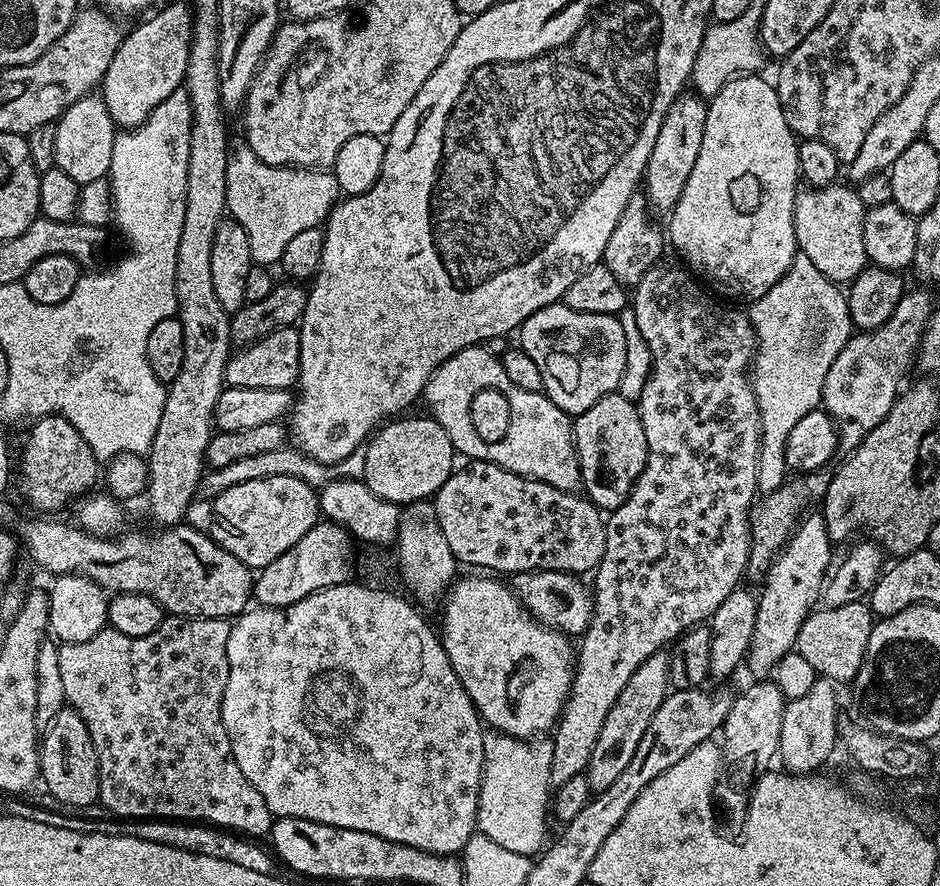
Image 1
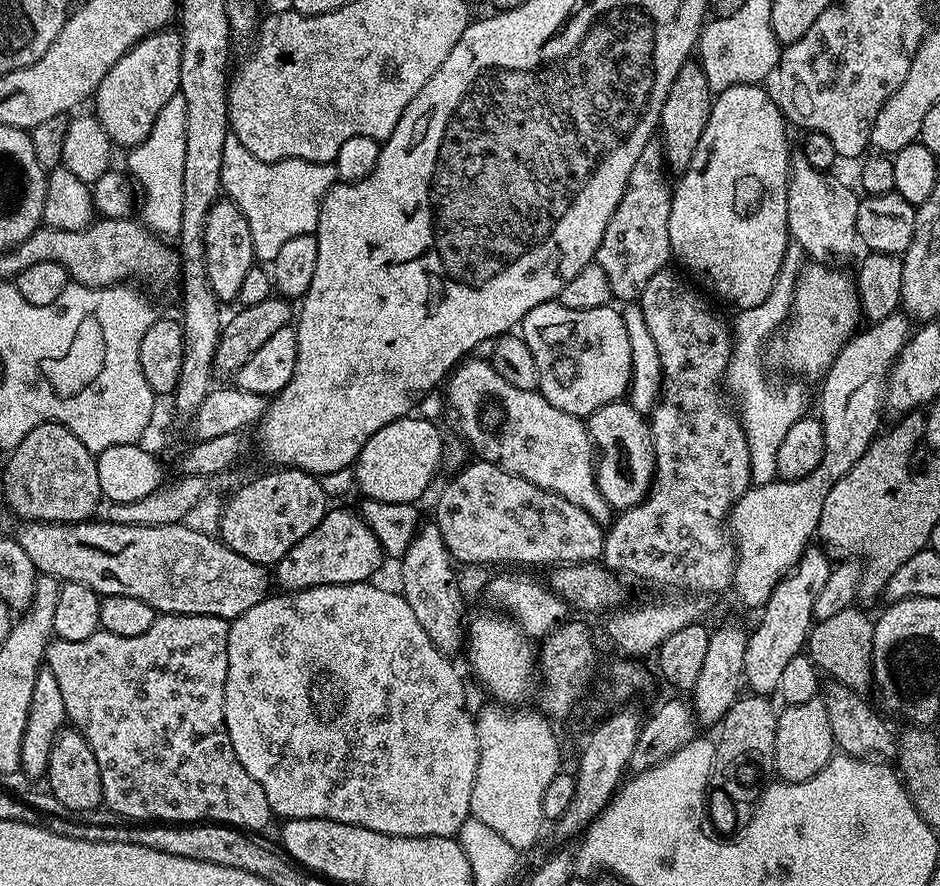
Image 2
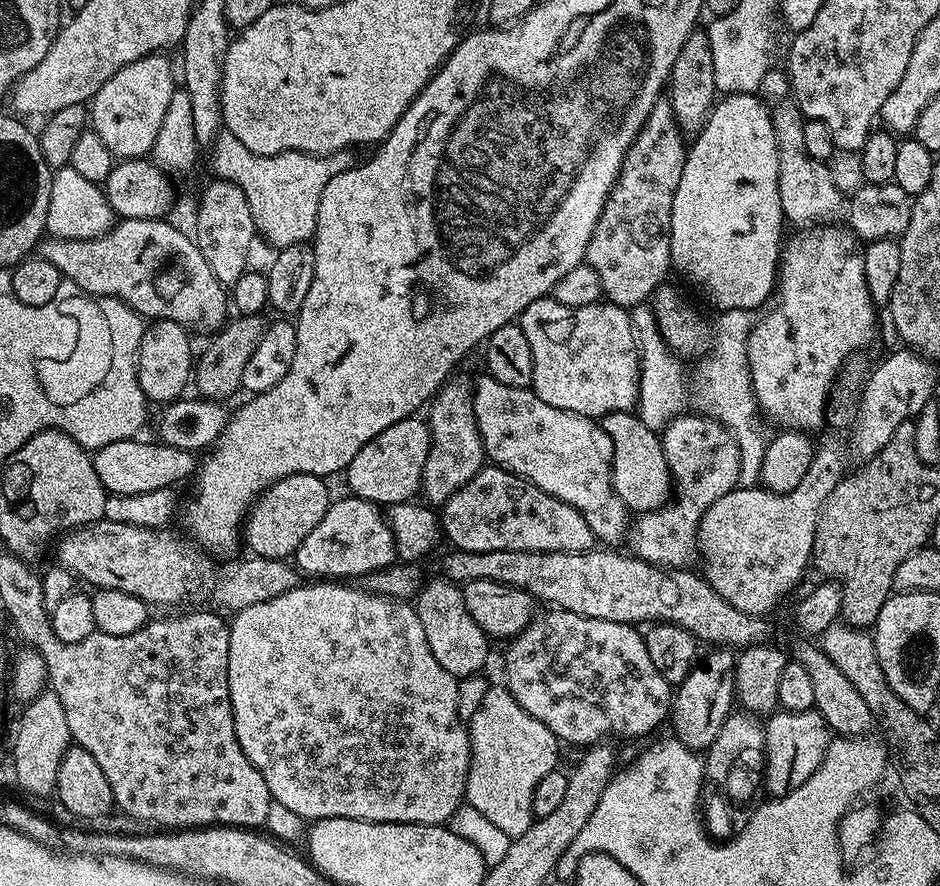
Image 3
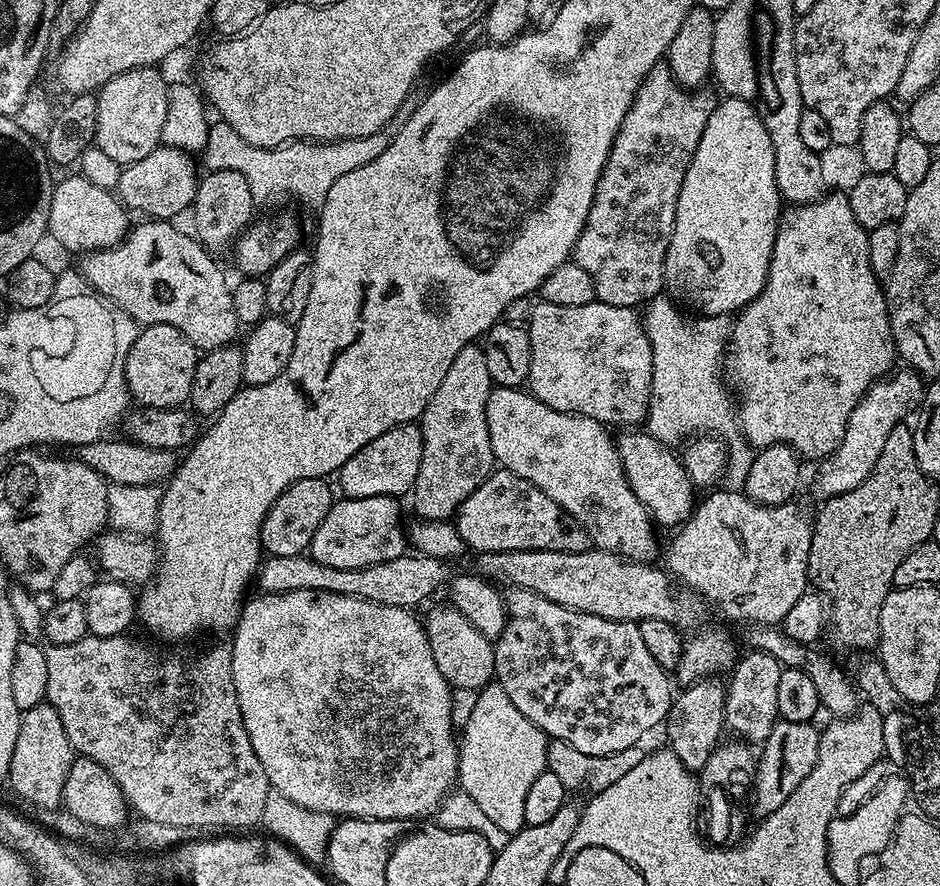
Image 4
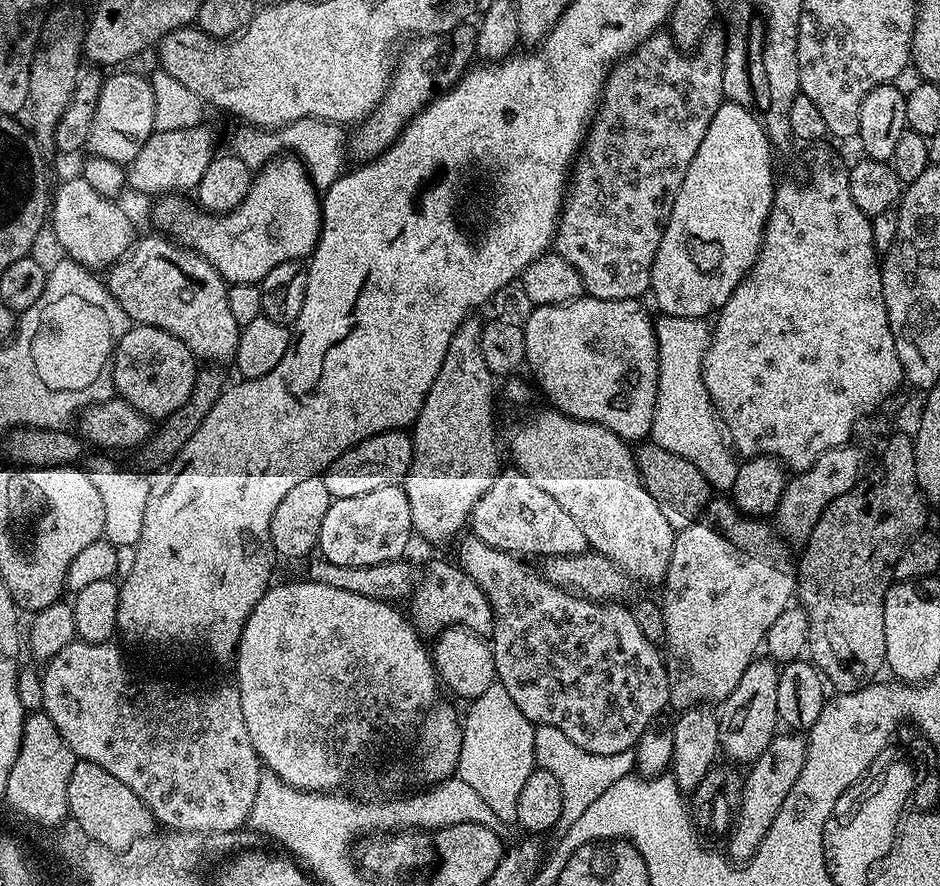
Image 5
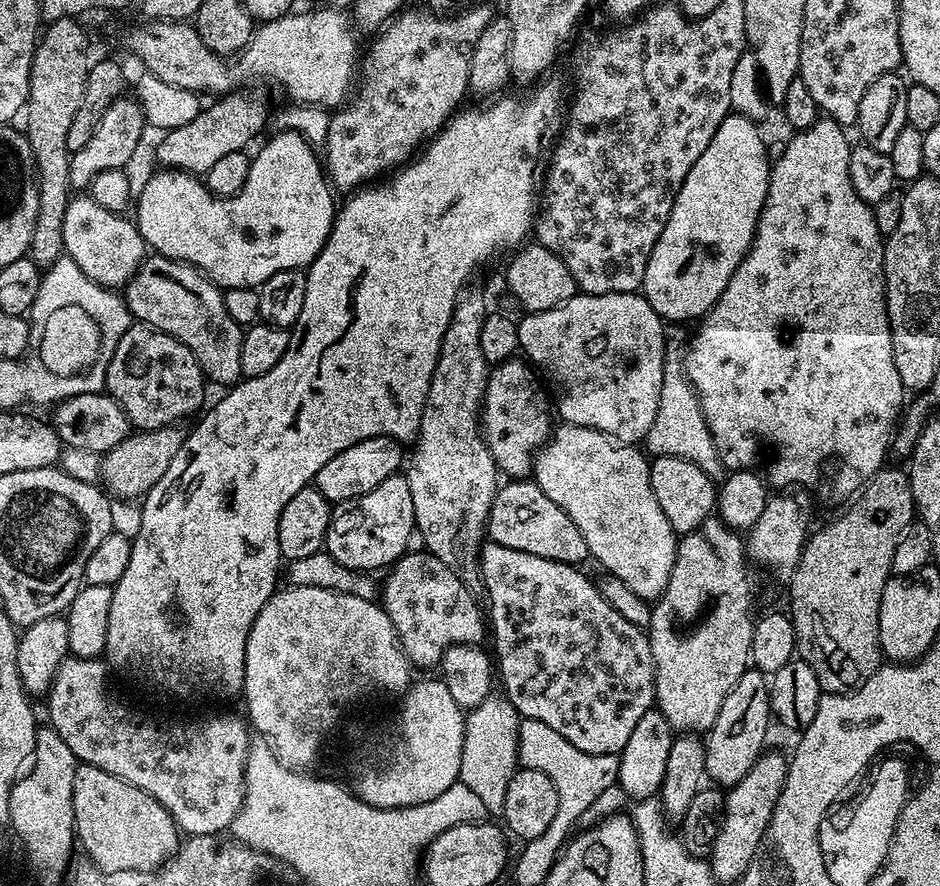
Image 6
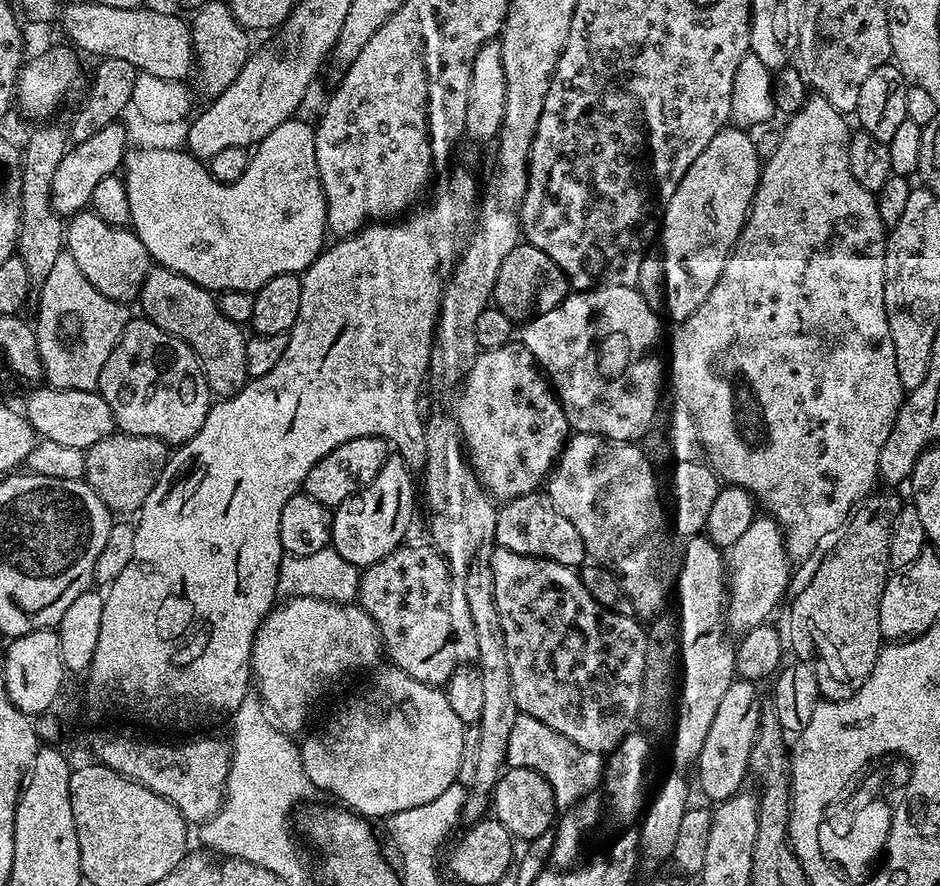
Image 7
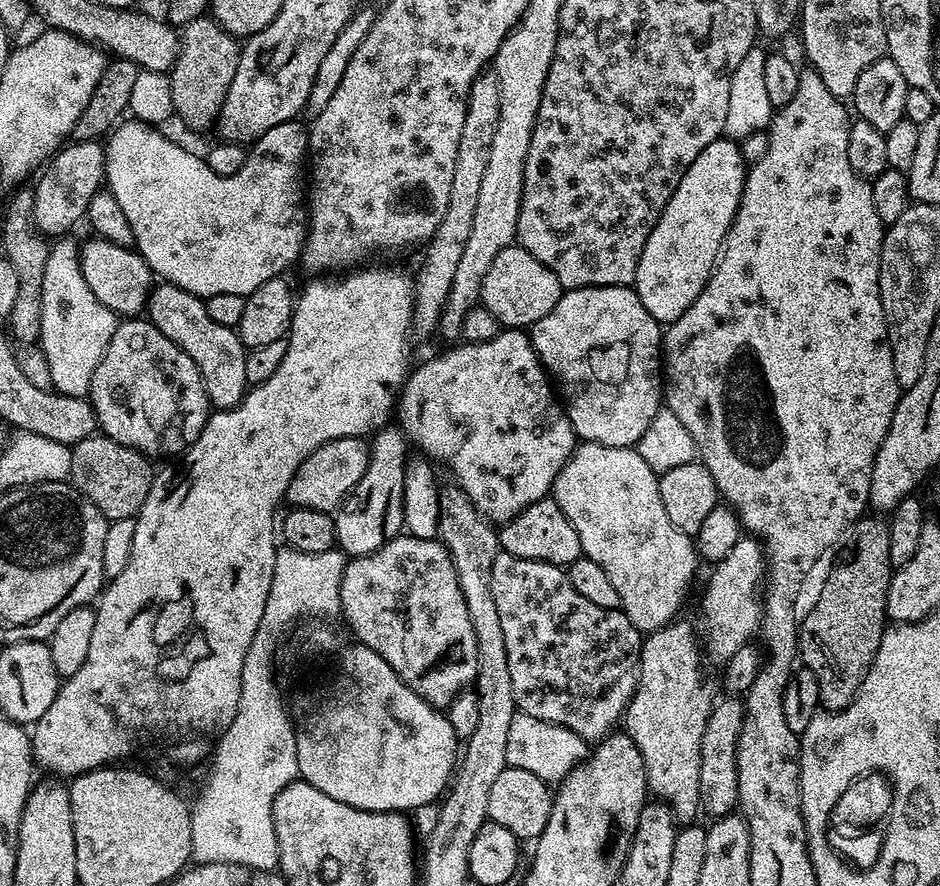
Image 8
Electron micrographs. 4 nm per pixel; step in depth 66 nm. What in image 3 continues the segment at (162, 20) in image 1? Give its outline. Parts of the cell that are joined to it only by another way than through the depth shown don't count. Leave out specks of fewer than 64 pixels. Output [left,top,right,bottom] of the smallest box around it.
[90,54,178,160]

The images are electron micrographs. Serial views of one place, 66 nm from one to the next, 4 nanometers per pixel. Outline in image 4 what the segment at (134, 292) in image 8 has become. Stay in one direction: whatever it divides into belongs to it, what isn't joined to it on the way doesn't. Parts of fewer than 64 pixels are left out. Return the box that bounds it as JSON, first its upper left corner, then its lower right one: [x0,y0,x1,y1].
[48,174,130,254]

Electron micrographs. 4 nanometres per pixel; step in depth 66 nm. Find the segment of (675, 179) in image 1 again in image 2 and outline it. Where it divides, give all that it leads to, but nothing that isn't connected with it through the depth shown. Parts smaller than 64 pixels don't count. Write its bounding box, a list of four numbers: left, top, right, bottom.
[658,62,713,174]

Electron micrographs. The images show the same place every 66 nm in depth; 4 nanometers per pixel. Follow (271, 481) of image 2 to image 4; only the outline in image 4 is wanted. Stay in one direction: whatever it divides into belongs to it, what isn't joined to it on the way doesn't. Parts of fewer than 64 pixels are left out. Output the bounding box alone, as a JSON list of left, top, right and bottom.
[260,476,334,556]

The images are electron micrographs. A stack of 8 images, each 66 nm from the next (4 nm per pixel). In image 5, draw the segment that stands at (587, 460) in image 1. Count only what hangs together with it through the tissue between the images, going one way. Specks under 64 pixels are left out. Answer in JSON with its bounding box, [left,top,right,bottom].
[634,442,710,530]

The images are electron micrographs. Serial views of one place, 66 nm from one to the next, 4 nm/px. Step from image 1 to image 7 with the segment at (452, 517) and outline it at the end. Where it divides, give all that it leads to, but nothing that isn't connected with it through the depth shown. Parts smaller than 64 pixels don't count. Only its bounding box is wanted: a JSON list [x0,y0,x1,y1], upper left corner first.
[496,490,586,569]

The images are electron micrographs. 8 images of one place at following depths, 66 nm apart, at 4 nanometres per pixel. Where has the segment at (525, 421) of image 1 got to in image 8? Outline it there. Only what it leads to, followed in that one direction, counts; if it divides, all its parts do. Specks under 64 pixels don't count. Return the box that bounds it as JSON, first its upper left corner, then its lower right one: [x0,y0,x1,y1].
[551,442,698,634]

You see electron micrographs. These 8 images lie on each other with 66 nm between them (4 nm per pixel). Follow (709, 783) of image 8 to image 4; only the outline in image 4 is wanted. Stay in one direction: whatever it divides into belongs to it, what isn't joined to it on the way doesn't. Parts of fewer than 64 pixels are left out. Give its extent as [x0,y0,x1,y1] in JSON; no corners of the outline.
[724,650,782,742]

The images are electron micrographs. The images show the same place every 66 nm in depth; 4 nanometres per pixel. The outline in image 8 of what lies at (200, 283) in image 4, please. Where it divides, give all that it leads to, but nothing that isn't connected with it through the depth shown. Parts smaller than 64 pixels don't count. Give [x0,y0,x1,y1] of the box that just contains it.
[146,282,250,409]

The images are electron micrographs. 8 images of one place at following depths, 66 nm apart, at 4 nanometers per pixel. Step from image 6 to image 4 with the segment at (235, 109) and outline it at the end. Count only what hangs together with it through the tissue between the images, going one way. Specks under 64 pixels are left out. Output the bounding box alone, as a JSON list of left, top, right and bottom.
[114,146,198,221]

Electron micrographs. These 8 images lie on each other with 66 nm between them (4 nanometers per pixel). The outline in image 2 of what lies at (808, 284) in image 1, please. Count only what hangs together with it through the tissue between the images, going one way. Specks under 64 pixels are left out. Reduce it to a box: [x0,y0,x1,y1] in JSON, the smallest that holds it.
[723,242,809,484]

